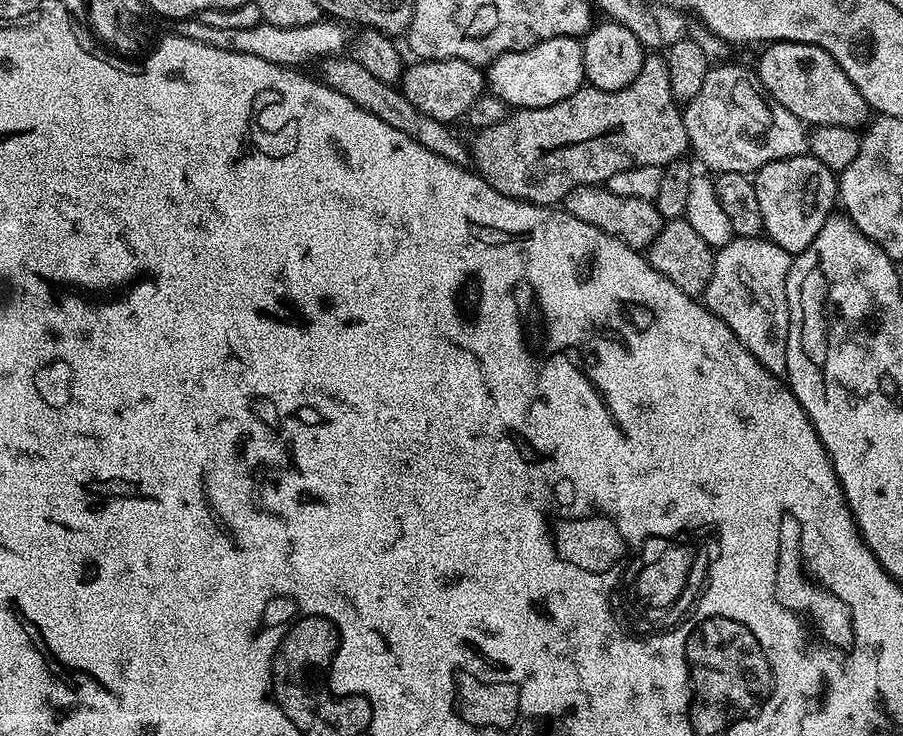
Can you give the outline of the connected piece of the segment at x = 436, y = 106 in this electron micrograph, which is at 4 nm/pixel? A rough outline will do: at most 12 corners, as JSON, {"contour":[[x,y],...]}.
{"contour":[[417,59],[402,91],[451,125],[485,95],[486,76],[465,60]]}

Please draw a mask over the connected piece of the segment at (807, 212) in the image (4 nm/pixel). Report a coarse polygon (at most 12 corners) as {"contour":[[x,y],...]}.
{"contour":[[810,154],[754,173],[767,239],[806,250],[838,204]]}

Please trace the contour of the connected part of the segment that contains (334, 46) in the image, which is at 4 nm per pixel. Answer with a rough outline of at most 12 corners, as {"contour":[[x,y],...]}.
{"contour":[[186,18],[177,33],[285,66],[323,62],[350,36],[332,18],[310,26],[219,29]]}

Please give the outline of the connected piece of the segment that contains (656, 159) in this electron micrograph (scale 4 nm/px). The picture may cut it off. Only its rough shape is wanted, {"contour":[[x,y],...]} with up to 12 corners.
{"contour":[[663,55],[622,90],[582,86],[470,140],[515,200],[690,152]]}

